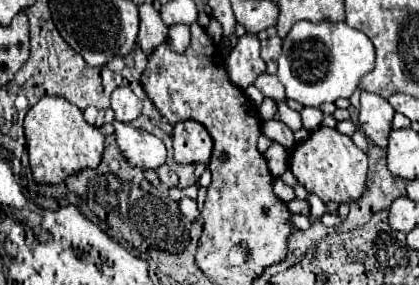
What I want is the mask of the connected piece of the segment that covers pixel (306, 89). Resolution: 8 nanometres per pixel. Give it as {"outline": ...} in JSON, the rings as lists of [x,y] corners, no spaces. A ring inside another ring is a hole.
{"outline":[[[297,21],[283,39],[283,53],[277,59],[277,65],[277,77],[289,99],[299,101],[301,105],[319,107],[327,101],[337,101],[341,97],[349,99],[353,95],[361,77],[375,67],[375,47],[363,31],[353,29],[347,23]]]}

